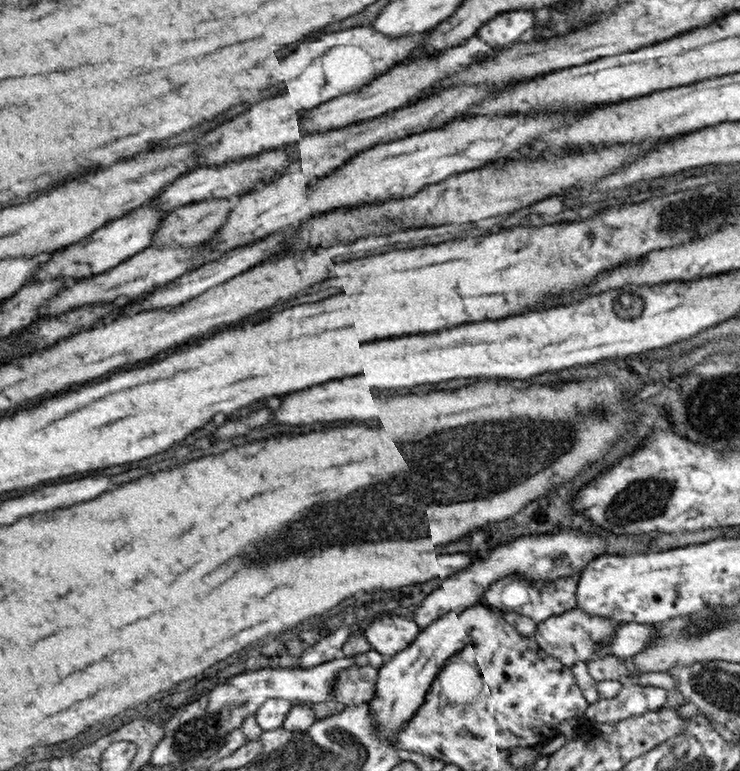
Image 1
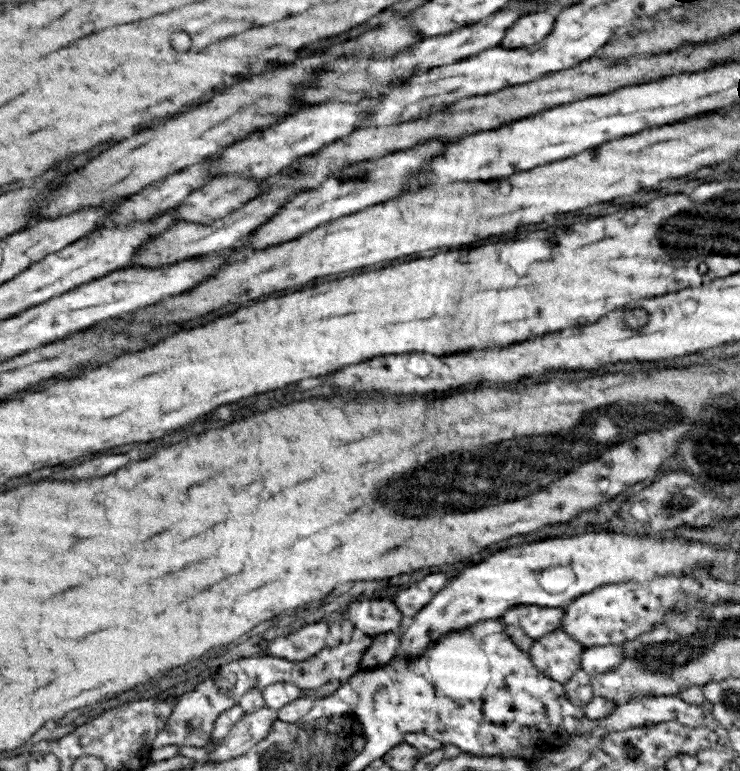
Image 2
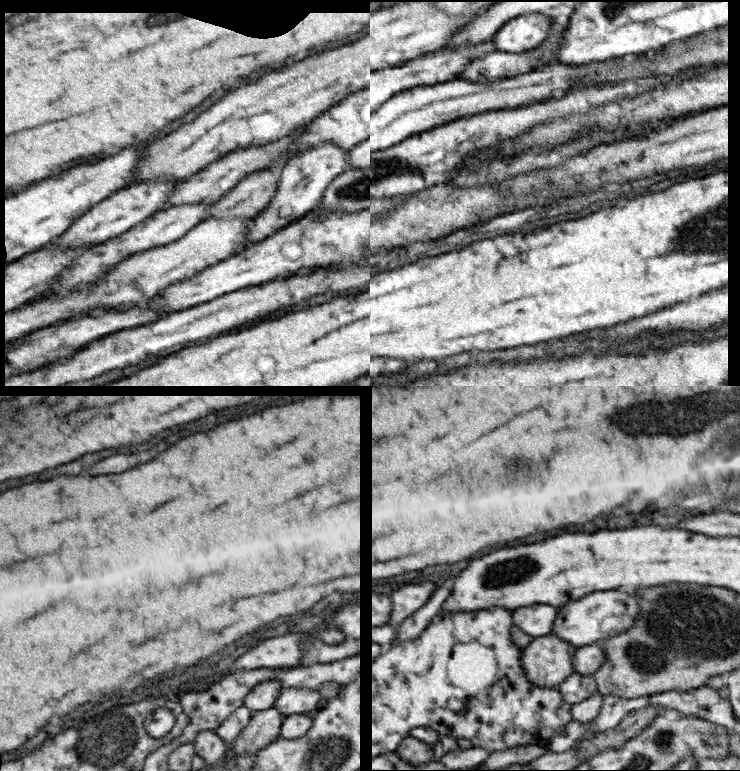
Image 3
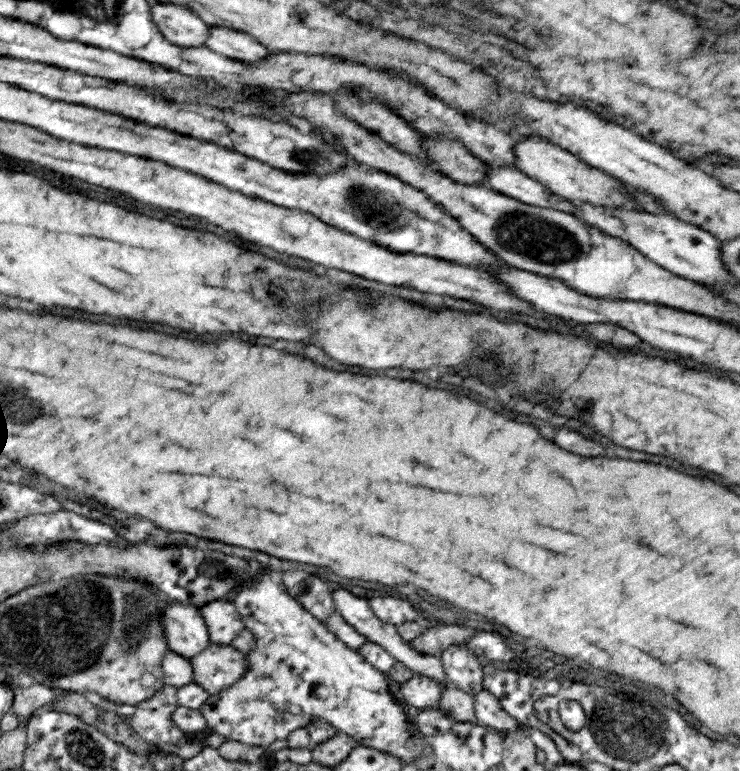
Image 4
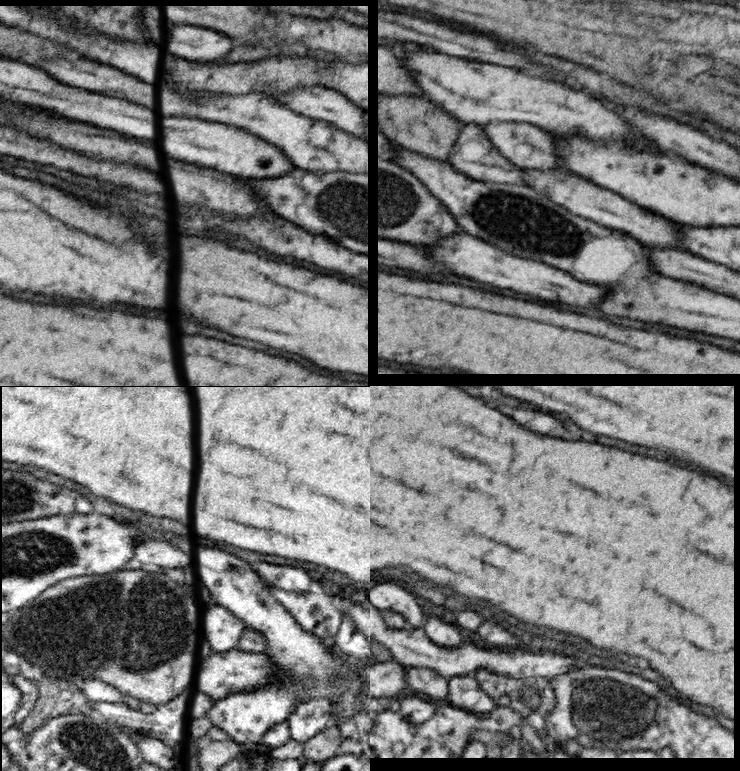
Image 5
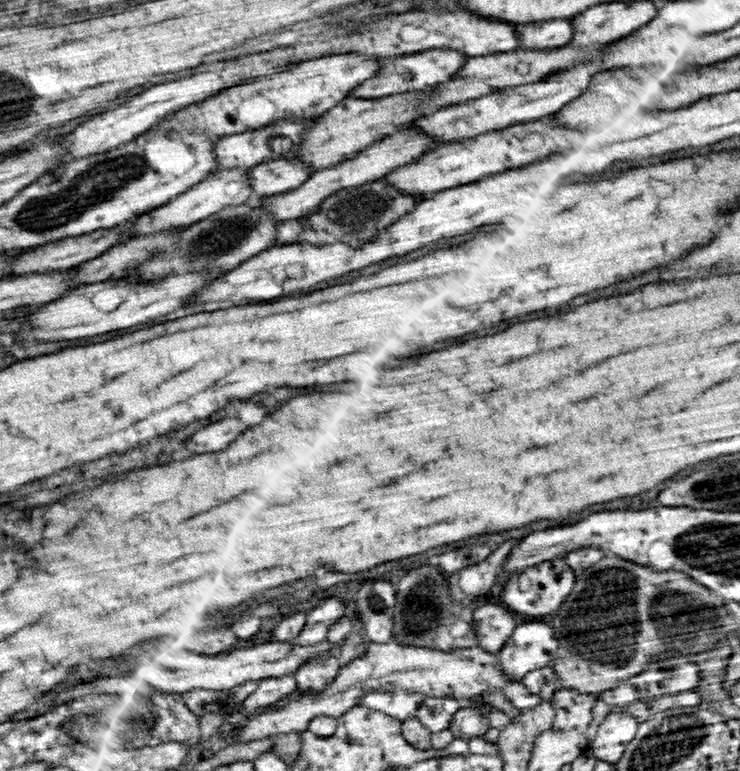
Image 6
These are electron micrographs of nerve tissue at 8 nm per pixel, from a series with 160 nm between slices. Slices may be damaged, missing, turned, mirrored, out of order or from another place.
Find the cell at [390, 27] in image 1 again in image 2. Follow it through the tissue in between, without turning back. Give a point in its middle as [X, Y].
[466, 4]

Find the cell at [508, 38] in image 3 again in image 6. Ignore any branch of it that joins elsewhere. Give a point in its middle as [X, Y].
[607, 23]

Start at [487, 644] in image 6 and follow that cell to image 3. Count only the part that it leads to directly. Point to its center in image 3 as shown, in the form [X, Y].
[537, 621]

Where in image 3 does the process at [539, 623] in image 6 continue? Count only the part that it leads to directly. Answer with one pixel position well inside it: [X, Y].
[598, 615]

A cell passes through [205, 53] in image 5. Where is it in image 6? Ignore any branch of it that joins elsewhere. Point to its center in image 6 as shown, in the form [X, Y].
[546, 36]

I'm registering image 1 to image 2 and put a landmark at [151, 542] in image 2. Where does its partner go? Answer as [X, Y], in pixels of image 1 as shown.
[156, 557]

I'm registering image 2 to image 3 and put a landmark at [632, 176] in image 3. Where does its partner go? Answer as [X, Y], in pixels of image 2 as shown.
[652, 173]

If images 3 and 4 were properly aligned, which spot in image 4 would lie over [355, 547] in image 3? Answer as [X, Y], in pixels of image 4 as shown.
[381, 541]

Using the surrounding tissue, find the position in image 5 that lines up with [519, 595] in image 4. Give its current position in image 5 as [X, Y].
[506, 581]

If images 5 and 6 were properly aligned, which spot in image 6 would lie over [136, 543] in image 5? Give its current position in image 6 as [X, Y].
[623, 536]

